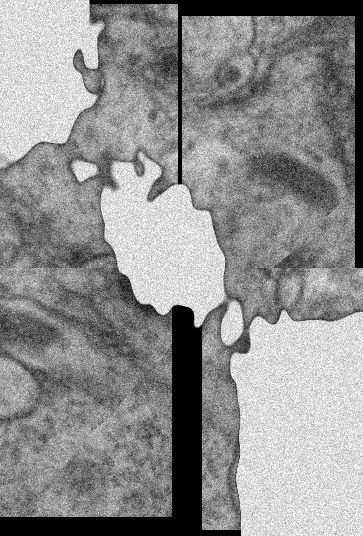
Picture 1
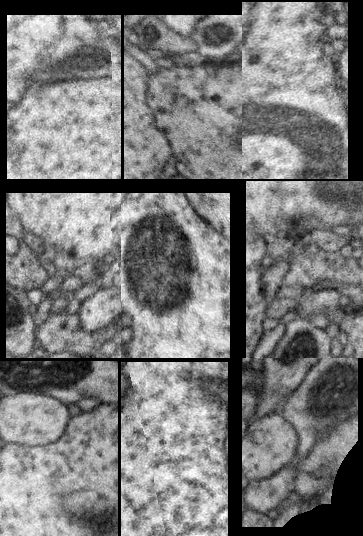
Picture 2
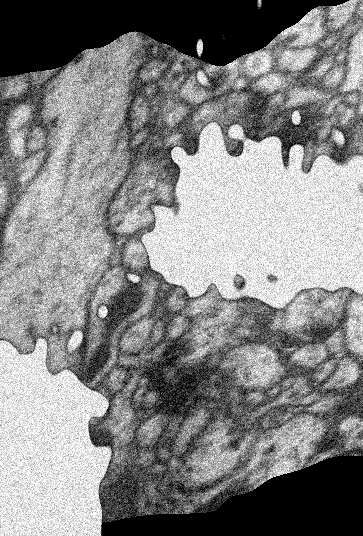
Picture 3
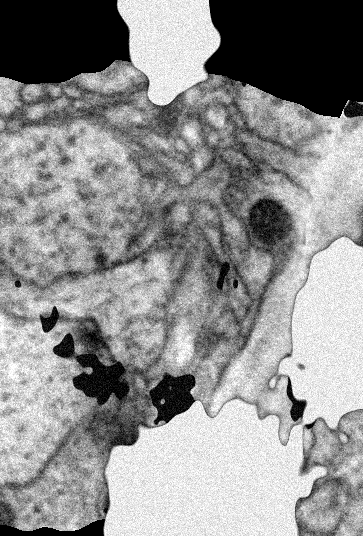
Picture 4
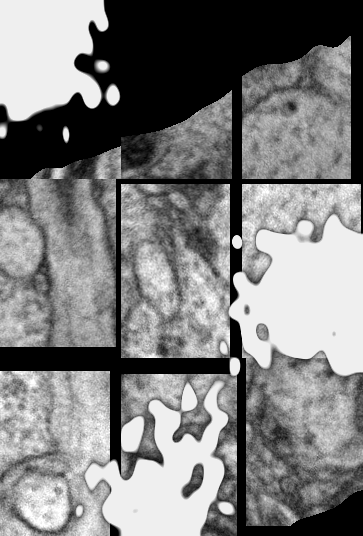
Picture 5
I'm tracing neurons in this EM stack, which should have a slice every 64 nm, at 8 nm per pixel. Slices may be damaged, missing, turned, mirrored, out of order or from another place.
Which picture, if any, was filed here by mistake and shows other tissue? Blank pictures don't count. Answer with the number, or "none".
3

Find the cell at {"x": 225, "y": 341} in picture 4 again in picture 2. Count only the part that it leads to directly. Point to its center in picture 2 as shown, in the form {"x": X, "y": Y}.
{"x": 57, "y": 334}

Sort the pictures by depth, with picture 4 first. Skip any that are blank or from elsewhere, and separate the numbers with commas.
4, 5, 1, 2

